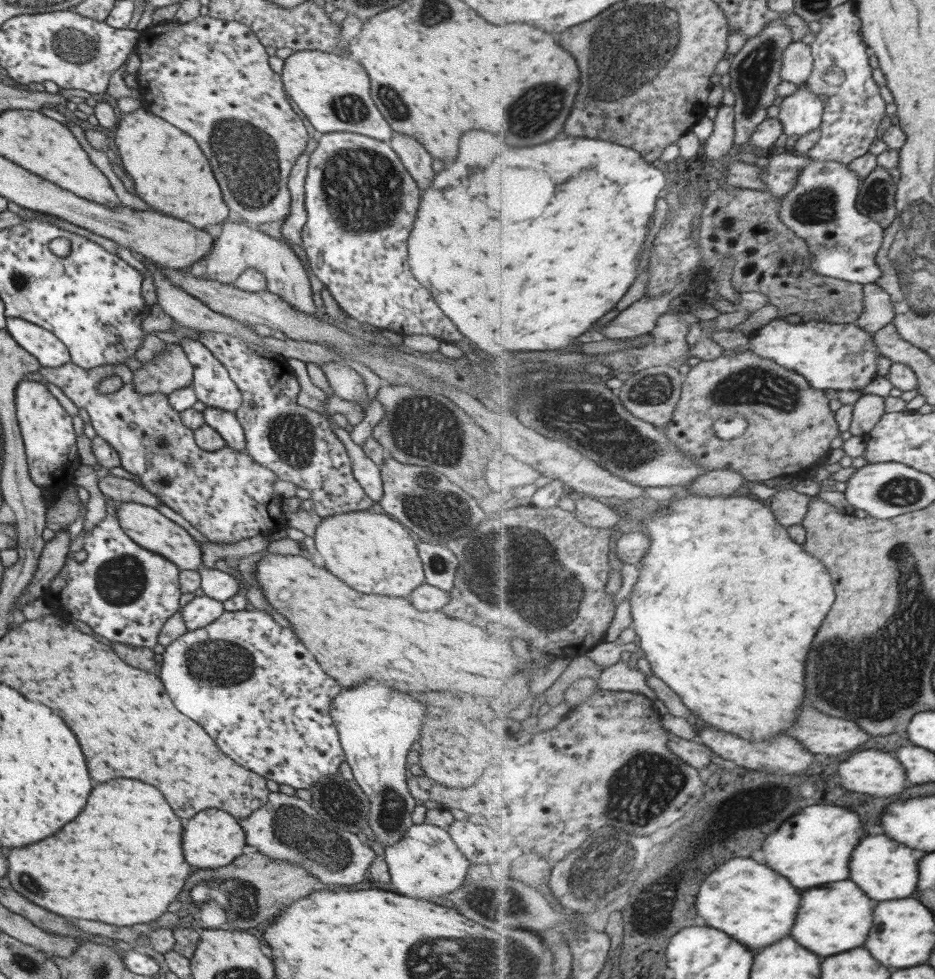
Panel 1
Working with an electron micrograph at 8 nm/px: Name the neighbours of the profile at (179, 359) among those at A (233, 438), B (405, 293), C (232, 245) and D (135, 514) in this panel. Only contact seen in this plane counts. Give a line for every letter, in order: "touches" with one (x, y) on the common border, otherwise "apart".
A: apart
B: apart
C: apart
D: apart

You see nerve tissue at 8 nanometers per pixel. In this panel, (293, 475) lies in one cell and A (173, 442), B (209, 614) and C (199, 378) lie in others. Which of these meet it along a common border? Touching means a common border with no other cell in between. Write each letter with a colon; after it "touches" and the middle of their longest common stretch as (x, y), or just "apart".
A: touches (260, 464)
B: apart
C: touches (224, 369)

